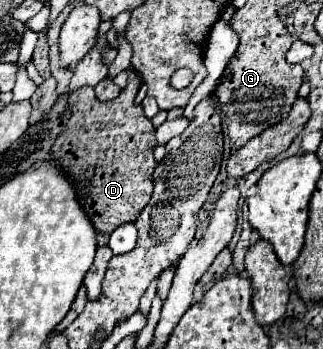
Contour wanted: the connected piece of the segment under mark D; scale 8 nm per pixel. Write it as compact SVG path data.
M133 68L127 70L127 86L113 100L101 102L95 96L93 86L83 86L69 94L73 116L61 136L57 136L51 148L51 162L71 180L77 200L89 216L93 228L99 234L111 234L117 226L133 222L141 208L149 202L153 192L153 148L157 146L155 128L143 114L141 104L135 104L135 96L141 86L141 78Z

